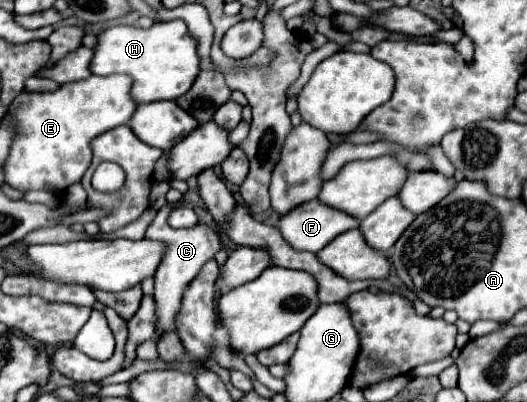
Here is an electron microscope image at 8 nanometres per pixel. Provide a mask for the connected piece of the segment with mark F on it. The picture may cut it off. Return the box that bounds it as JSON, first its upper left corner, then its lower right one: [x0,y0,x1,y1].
[275,199,359,253]

